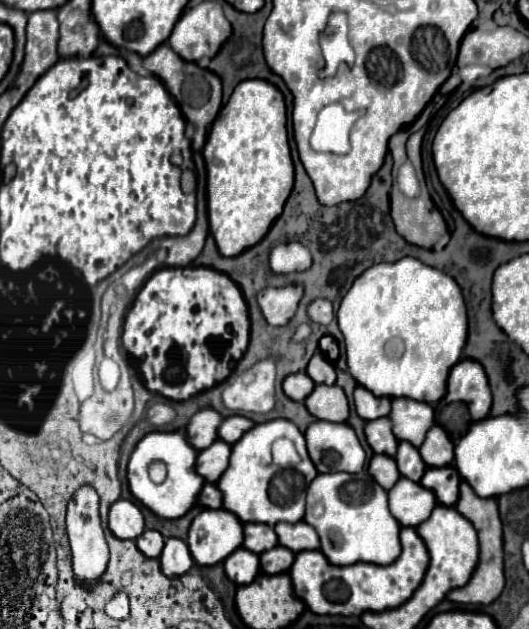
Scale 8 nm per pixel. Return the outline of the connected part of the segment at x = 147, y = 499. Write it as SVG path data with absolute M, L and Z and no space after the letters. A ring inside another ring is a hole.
M153 431L153 433L145 435L137 443L135 451L131 453L129 469L127 469L129 489L157 517L163 517L163 519L183 517L195 505L195 499L197 499L197 495L199 495L199 491L201 491L201 487L205 483L203 477L195 473L195 459L197 459L197 451L187 443L183 431L173 431L173 433ZM155 461L161 461L167 467L167 479L161 485L153 483L149 479L149 467Z

